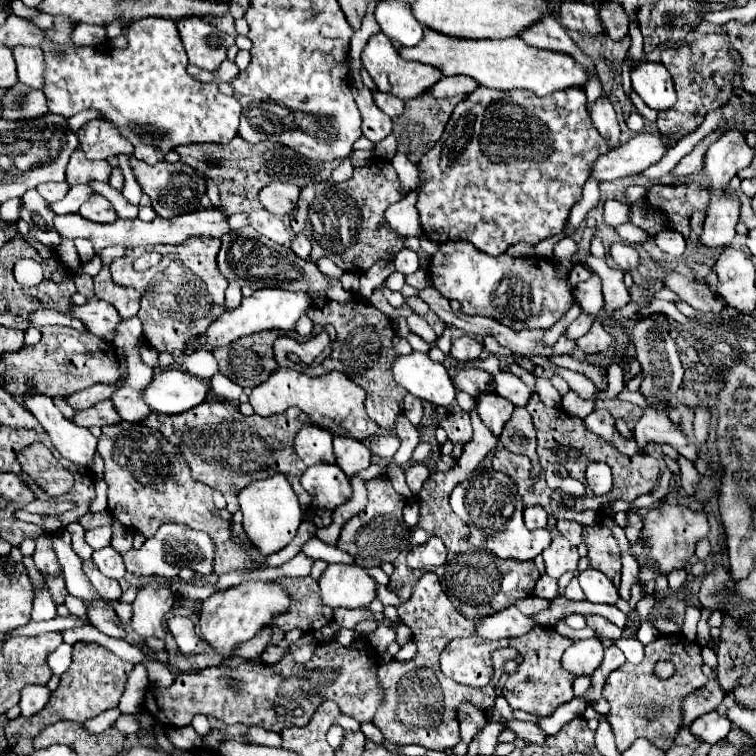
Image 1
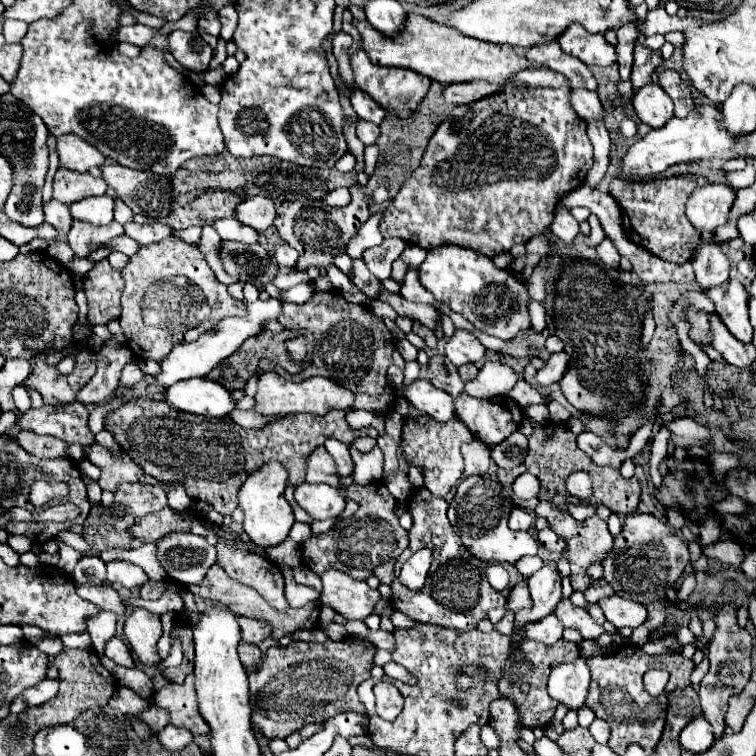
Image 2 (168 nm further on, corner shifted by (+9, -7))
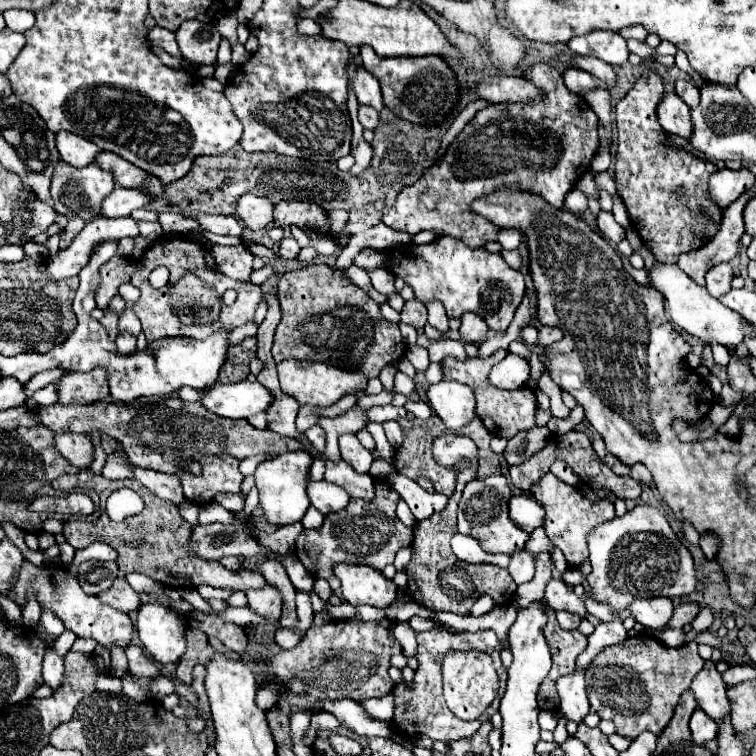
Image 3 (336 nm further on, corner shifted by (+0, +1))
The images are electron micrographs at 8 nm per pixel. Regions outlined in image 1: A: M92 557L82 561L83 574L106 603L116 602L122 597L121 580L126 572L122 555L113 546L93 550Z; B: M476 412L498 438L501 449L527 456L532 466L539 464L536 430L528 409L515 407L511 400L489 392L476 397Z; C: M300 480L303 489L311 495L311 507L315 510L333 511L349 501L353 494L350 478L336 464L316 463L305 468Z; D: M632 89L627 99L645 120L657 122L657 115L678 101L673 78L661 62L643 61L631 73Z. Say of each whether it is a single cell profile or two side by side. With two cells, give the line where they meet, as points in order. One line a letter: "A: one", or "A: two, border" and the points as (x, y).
A: two, border (90, 559), (104, 574), (117, 580)
B: two, border (516, 407), (505, 423), (497, 437)
C: one
D: two, border (632, 87), (648, 106), (658, 112)

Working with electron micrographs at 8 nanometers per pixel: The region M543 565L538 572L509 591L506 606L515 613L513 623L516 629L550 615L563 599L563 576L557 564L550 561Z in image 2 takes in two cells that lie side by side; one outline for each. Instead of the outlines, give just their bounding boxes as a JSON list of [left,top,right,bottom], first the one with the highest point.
[[513,561,563,629],[506,580,532,613]]

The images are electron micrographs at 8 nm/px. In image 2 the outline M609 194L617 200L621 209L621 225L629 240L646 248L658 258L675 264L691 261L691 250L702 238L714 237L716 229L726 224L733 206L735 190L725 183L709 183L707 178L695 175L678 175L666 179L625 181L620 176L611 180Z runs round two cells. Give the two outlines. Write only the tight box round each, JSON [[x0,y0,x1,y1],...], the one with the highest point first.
[[609,175,709,264],[685,183,735,238]]

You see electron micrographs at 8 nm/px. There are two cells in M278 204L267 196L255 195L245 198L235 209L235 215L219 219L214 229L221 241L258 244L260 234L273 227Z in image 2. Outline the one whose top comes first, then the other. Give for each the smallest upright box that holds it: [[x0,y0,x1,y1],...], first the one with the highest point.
[[235,196,278,232],[213,215,262,244]]

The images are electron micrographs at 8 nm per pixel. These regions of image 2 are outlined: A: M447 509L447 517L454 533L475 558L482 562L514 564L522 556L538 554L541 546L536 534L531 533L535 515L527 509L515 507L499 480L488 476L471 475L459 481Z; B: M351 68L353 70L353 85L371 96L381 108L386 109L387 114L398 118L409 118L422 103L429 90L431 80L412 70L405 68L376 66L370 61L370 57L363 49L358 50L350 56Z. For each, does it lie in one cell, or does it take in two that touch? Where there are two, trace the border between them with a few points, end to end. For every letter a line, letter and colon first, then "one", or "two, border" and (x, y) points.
A: two, border (514, 506), (508, 516), (507, 525), (511, 529), (530, 531)
B: one

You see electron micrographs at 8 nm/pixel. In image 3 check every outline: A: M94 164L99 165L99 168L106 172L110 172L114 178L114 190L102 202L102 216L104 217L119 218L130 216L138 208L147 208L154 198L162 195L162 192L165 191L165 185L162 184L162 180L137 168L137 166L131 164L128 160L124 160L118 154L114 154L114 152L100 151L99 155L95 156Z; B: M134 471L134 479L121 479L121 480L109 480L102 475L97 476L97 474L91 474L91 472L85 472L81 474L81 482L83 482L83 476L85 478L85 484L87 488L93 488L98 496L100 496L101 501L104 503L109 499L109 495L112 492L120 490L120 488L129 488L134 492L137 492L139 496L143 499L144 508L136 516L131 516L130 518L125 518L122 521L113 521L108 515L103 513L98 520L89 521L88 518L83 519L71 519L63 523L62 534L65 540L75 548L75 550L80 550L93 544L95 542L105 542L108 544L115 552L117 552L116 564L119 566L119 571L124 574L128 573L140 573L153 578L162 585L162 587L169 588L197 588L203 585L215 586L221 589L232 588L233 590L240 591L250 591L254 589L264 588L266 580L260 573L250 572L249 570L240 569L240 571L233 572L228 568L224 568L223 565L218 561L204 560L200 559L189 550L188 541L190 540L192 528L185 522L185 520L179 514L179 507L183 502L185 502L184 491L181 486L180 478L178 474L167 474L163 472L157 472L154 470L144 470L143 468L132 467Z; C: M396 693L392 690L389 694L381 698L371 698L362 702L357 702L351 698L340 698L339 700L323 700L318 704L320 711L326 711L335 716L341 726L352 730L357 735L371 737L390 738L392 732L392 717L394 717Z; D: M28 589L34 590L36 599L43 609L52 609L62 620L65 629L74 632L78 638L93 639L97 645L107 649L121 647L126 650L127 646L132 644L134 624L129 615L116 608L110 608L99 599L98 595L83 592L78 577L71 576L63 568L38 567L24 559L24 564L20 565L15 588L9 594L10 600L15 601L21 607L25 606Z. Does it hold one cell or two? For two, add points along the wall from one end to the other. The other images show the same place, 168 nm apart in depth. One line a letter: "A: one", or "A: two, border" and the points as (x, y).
A: two, border (115, 186), (134, 187), (154, 197)
B: two, border (134, 479), (158, 497), (170, 500), (178, 506)
C: two, border (362, 703), (362, 707), (371, 716), (389, 722)
D: one

